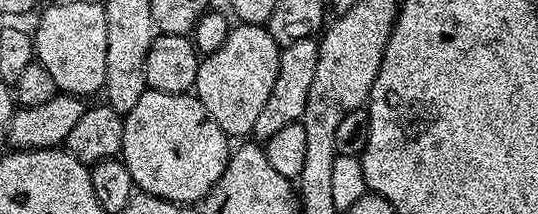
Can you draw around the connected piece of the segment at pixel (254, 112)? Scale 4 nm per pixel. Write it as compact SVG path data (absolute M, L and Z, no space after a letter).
M238 24L229 31L227 38L215 51L207 53L199 61L193 93L204 104L208 116L231 139L237 140L247 134L253 135L256 119L264 109L264 103L276 84L276 72L280 64L280 47L278 41L270 34L266 26L247 26Z

